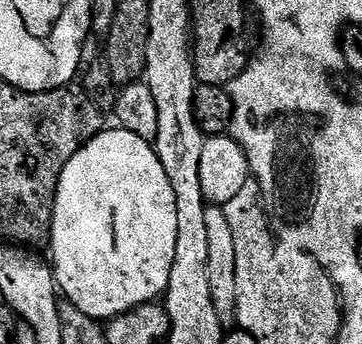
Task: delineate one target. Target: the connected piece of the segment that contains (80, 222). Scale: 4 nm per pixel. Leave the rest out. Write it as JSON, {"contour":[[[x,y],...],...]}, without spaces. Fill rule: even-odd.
{"contour":[[[103,129],[95,139],[88,140],[62,170],[58,192],[54,198],[54,224],[50,230],[48,248],[49,254],[54,254],[52,266],[56,287],[64,296],[65,302],[76,305],[80,313],[88,313],[88,317],[99,321],[109,321],[128,313],[134,307],[153,303],[159,297],[165,296],[168,277],[172,273],[172,261],[176,261],[176,193],[172,193],[172,181],[168,181],[168,173],[164,173],[164,165],[160,165],[160,157],[155,153],[151,140],[136,137],[136,133],[131,131],[113,130]]]}

